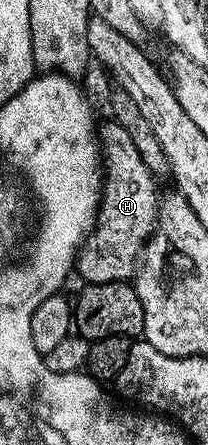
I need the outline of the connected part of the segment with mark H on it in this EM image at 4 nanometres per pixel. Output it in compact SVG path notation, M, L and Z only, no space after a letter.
M107 121L104 127L102 124L101 159L105 164L105 186L101 191L97 222L79 248L74 266L87 285L134 280L143 248L156 230L159 217L161 195L155 192L157 180L145 169L145 161L141 161L141 153L137 153L129 132L114 121Z

